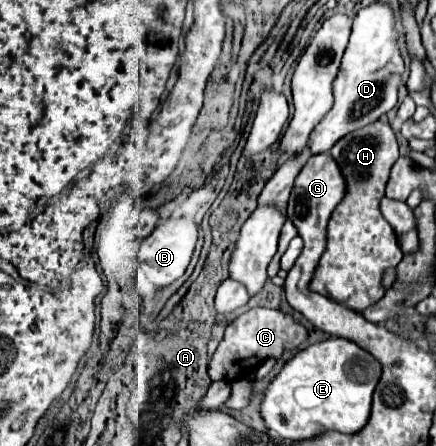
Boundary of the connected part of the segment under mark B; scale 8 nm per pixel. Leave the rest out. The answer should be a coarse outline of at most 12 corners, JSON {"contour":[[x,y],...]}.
{"contour":[[166,219],[140,245],[138,261],[156,287],[184,275],[192,219]]}

